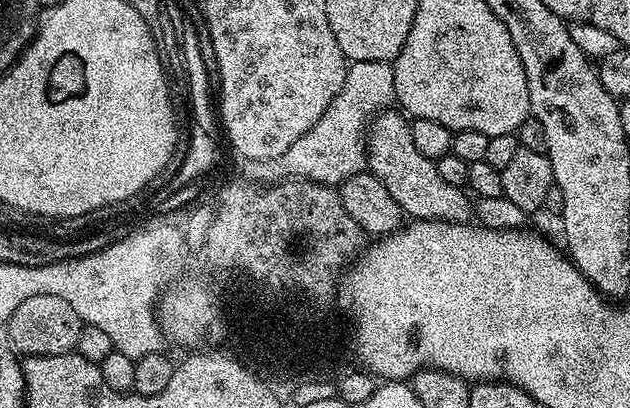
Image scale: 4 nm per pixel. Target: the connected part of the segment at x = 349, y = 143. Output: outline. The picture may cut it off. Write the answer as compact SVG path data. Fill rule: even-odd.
M350 63L345 69L343 86L323 118L307 130L278 160L272 161L274 177L310 180L316 184L339 186L347 178L366 171L365 137L371 117L394 107L395 74L392 63Z

